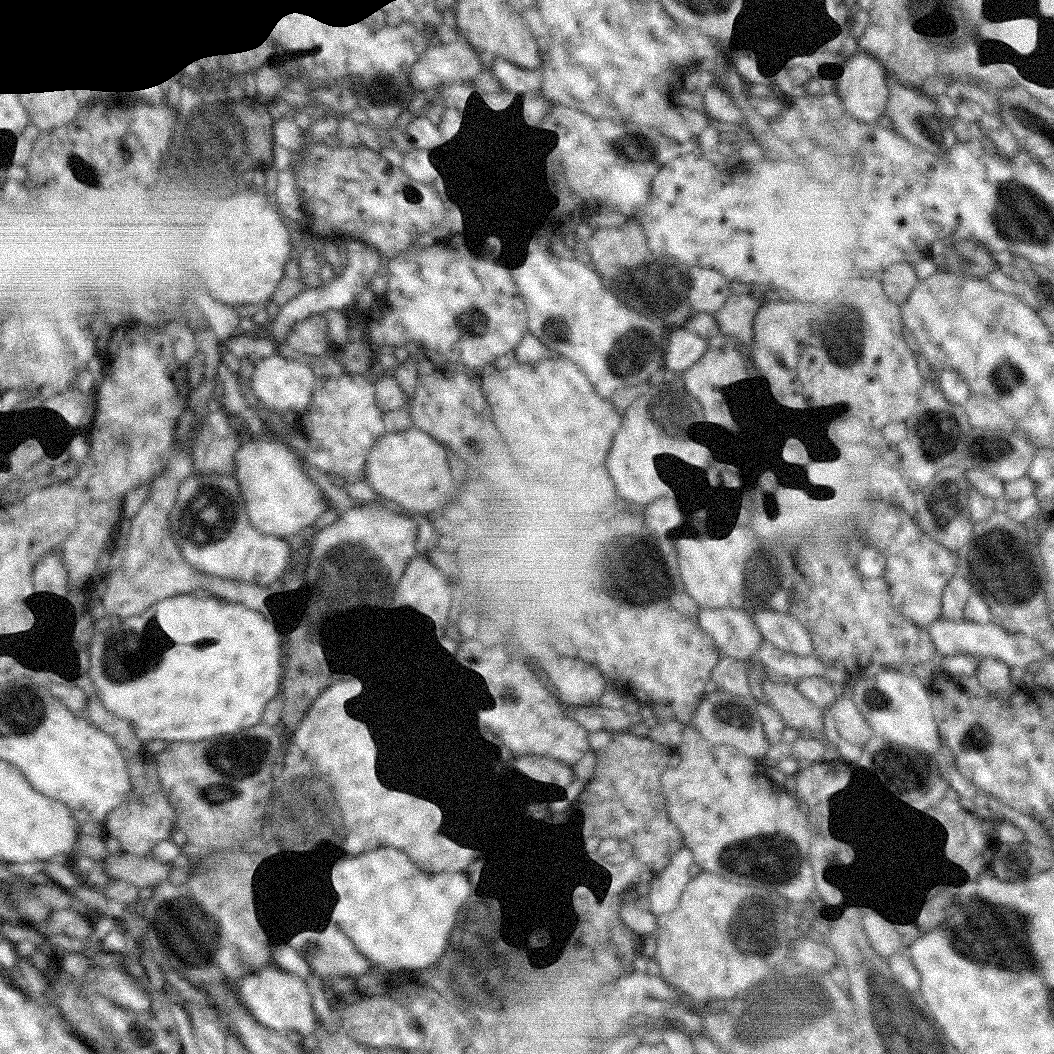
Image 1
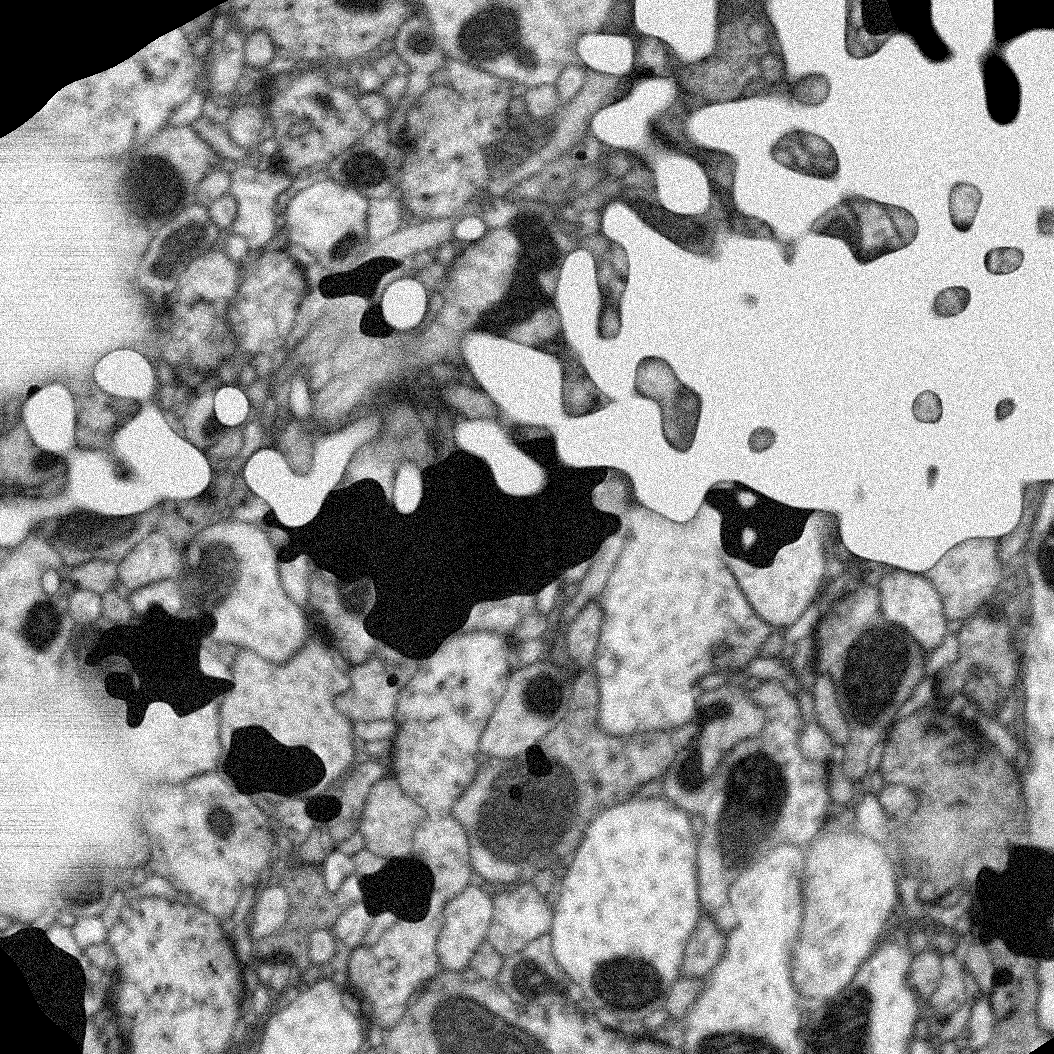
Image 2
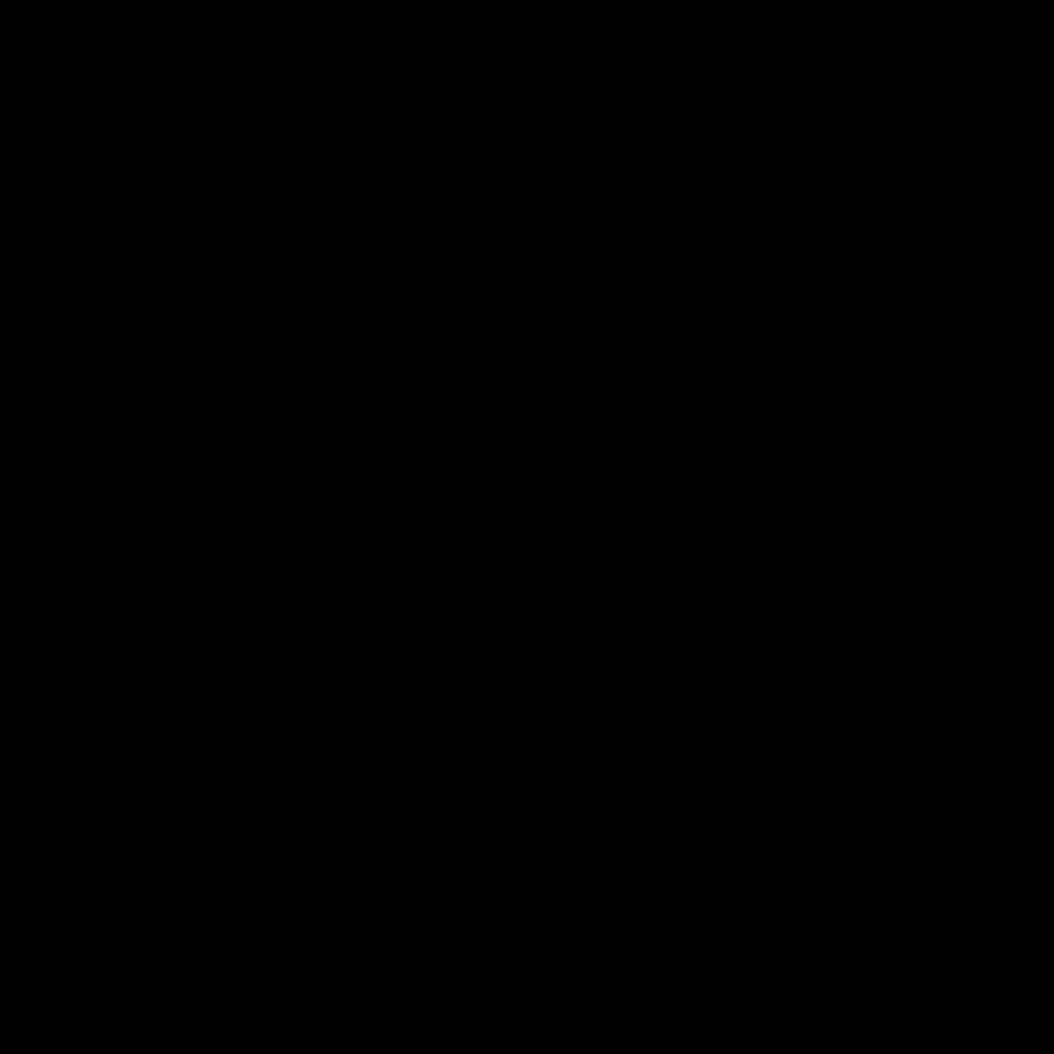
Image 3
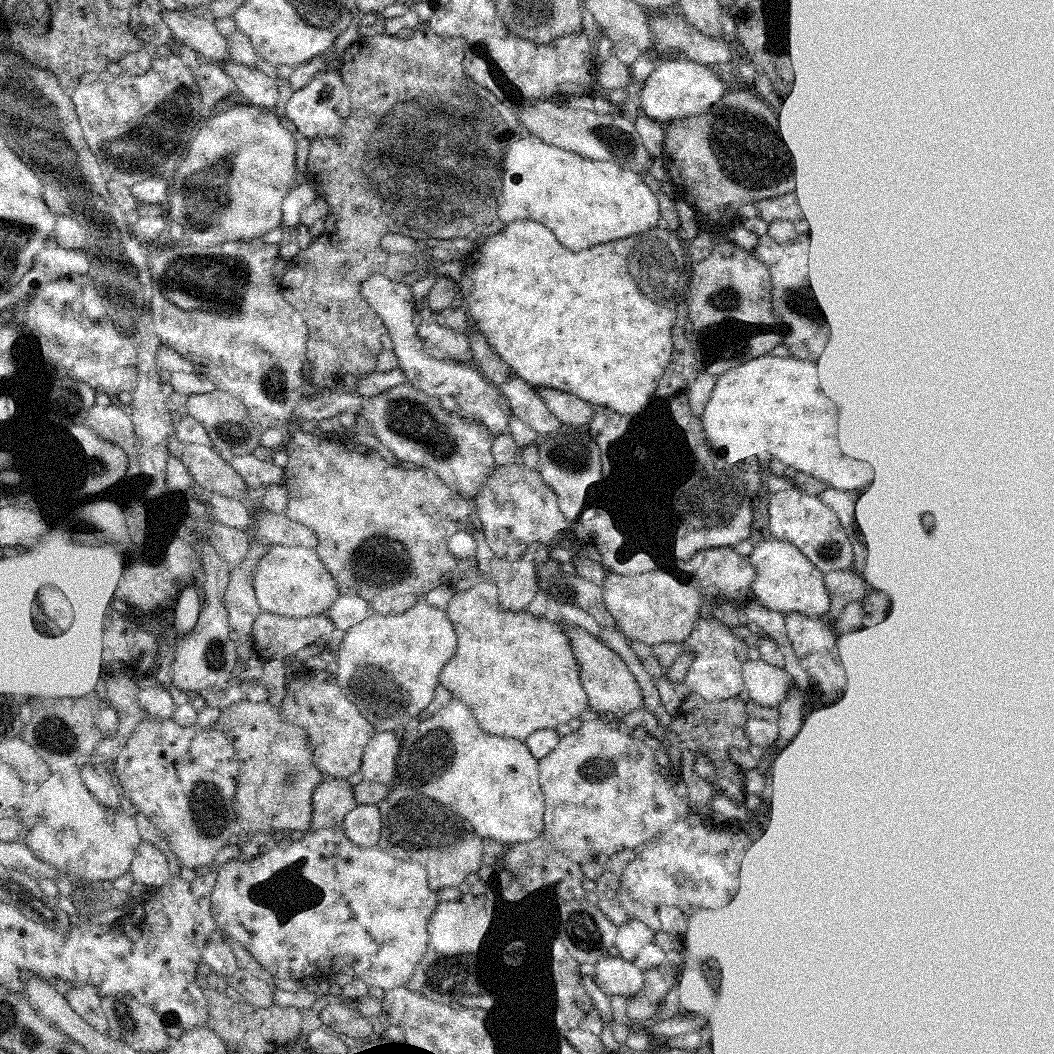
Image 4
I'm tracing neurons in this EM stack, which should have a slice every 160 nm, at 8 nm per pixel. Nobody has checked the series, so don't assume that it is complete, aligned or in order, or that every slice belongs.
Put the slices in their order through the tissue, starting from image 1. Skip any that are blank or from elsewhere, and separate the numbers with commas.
1, 4, 2

